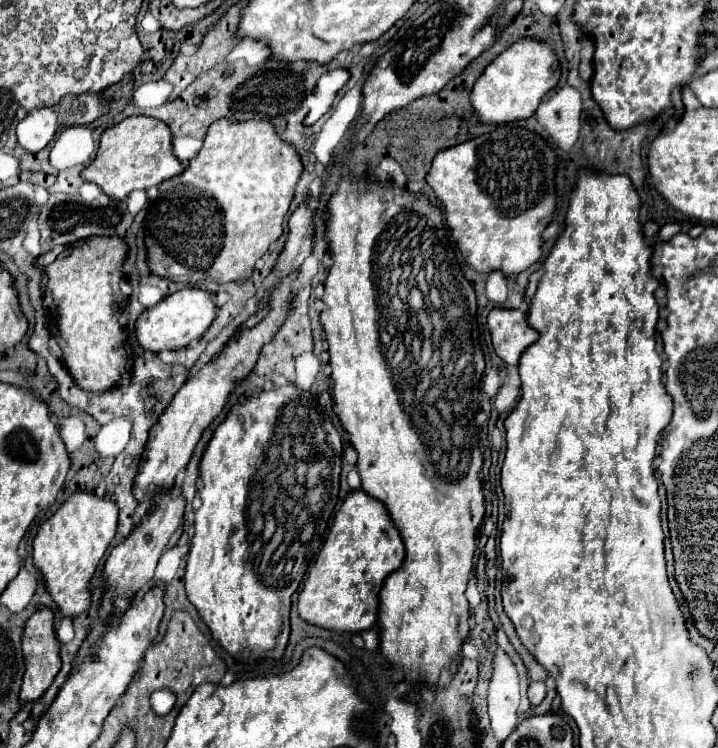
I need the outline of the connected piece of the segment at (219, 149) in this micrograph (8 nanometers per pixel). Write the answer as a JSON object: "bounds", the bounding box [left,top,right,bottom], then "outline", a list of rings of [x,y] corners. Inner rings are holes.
{"bounds":[145,118,303,284],"outline":[[[221,118],[217,122],[213,122],[209,126],[209,132],[205,136],[203,148],[199,150],[199,154],[189,162],[189,166],[183,170],[183,174],[169,178],[165,182],[159,184],[159,198],[153,202],[153,206],[147,212],[147,220],[145,220],[145,246],[149,252],[149,266],[153,274],[159,274],[163,278],[169,278],[173,282],[181,282],[181,284],[205,284],[205,282],[217,282],[217,284],[225,284],[225,282],[245,282],[251,272],[255,262],[269,250],[269,246],[283,234],[283,222],[285,216],[289,212],[289,204],[293,200],[295,194],[295,186],[297,180],[301,178],[303,172],[303,164],[301,158],[295,150],[293,144],[285,142],[283,138],[279,138],[279,134],[275,132],[275,128],[269,122],[261,122],[261,120],[247,120],[247,122],[231,122],[229,118]]]}

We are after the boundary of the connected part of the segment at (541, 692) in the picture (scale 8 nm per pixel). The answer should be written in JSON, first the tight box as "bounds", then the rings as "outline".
{"bounds":[527,682,547,706],"outline":[[[531,682],[531,684],[529,684],[527,696],[529,696],[531,706],[537,706],[537,704],[545,698],[545,694],[547,694],[547,688],[545,688],[545,684],[543,684],[543,682]]]}

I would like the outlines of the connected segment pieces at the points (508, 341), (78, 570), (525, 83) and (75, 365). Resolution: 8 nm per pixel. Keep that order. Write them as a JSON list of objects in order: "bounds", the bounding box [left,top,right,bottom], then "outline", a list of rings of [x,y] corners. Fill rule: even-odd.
[{"bounds":[487,308,539,366],"outline":[[[493,308],[487,316],[487,326],[495,354],[511,366],[517,366],[523,350],[539,338],[539,334],[527,324],[527,316],[521,310]]]},{"bounds":[33,490,119,618],"outline":[[[79,490],[47,522],[41,524],[41,528],[35,536],[35,542],[33,542],[33,562],[41,570],[47,590],[51,592],[51,596],[57,602],[63,616],[75,618],[89,608],[89,604],[91,604],[91,584],[89,582],[97,570],[101,556],[105,554],[105,550],[109,548],[109,544],[115,536],[117,516],[119,516],[119,508],[111,498],[107,498],[107,496],[99,498],[95,492]]]},{"bounds":[471,38,559,124],"outline":[[[523,38],[501,52],[479,76],[471,92],[473,110],[481,124],[511,124],[525,120],[535,114],[541,98],[557,86],[559,76],[559,60],[549,44],[535,38]]]},{"bounds":[45,236,127,392],"outline":[[[91,236],[79,244],[73,244],[69,250],[61,252],[57,260],[45,268],[49,288],[55,288],[59,298],[59,334],[57,344],[63,352],[63,362],[69,368],[75,384],[87,392],[105,392],[113,388],[121,374],[127,370],[127,352],[123,348],[123,328],[119,324],[119,304],[117,304],[117,284],[123,278],[123,262],[127,258],[127,244],[123,238],[105,238]]]}]

